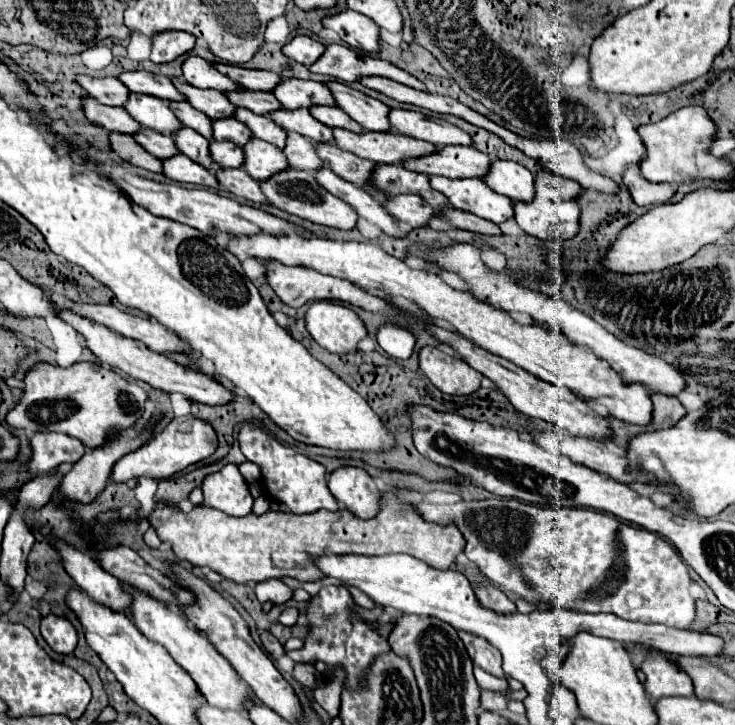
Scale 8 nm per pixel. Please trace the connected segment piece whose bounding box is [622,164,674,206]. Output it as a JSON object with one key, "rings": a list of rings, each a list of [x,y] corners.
{"rings":[[[630,164],[624,174],[622,174],[622,182],[628,188],[634,204],[638,206],[650,206],[650,204],[662,204],[668,202],[674,194],[674,188],[670,184],[654,184],[644,180],[644,176],[640,176],[640,170],[636,164]]]}

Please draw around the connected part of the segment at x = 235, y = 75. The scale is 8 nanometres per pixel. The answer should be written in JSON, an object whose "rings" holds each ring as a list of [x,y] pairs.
{"rings":[[[212,62],[214,68],[218,68],[218,72],[224,72],[224,76],[228,76],[230,80],[238,82],[244,88],[250,90],[272,90],[278,82],[280,76],[274,72],[266,72],[266,70],[250,70],[244,66],[236,66],[236,64],[224,64],[224,62]]]}

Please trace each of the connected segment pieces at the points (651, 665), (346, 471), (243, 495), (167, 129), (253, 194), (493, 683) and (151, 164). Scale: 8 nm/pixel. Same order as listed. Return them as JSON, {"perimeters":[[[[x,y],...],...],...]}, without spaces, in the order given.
{"perimeters":[[[[644,660],[640,670],[646,674],[644,686],[652,702],[666,696],[694,696],[692,680],[676,664],[668,664],[668,660]]],[[[340,466],[330,472],[328,488],[344,508],[360,518],[372,518],[378,512],[380,490],[360,466]]],[[[236,464],[208,474],[202,480],[204,504],[226,512],[228,516],[246,516],[252,512],[252,496]]],[[[130,92],[124,108],[138,124],[152,128],[164,136],[172,136],[172,132],[182,126],[178,118],[168,110],[168,104],[156,96]]],[[[220,168],[216,170],[214,174],[218,178],[218,184],[232,192],[234,196],[240,196],[240,198],[246,198],[250,202],[256,202],[256,204],[266,204],[266,198],[264,194],[260,192],[260,186],[256,180],[252,180],[242,168]]],[[[474,668],[474,676],[476,676],[476,682],[482,690],[506,690],[508,688],[508,682],[504,678],[496,678],[488,672],[484,672],[482,668]]],[[[110,132],[110,146],[122,160],[134,166],[140,166],[144,170],[150,170],[150,172],[162,172],[160,160],[156,156],[150,156],[150,152],[144,152],[144,148],[140,148],[140,144],[132,140],[132,136]]]]}

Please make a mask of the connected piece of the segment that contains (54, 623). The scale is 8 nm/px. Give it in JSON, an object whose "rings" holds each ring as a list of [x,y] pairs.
{"rings":[[[48,614],[42,618],[40,632],[54,652],[60,652],[60,654],[74,652],[78,638],[76,638],[76,628],[70,624],[68,618]]]}

